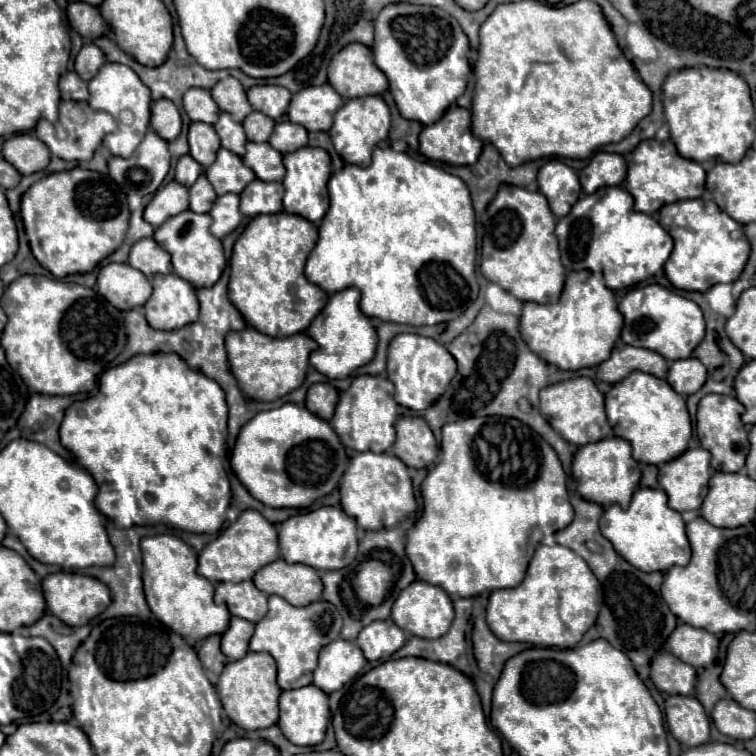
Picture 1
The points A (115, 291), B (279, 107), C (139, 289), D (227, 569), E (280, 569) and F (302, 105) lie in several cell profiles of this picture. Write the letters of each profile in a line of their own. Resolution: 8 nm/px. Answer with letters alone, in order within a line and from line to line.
A C
B
D
E
F

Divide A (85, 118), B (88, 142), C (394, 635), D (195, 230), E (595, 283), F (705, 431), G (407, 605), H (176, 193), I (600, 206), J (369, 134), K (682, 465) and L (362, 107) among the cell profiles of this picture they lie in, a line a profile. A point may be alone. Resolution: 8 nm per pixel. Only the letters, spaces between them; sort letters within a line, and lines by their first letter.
A B
C
D
E
F
G
H
I
J L
K

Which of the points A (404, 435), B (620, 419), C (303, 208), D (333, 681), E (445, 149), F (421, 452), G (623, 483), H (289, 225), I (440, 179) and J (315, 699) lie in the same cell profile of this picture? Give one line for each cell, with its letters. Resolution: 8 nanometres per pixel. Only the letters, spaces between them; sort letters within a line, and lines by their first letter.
A F
B
C
D
E
G
H
I
J

